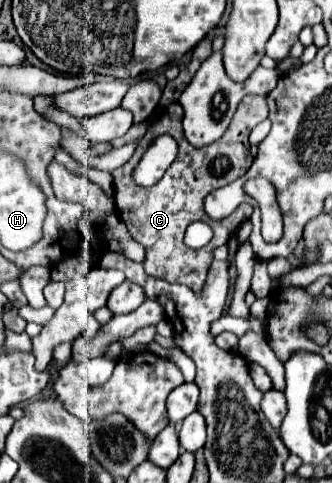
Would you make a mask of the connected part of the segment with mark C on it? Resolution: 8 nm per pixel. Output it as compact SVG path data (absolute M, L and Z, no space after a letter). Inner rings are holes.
M245 96L237 112L221 136L221 140L205 146L205 148L193 148L183 134L181 120L183 120L183 108L179 102L169 104L167 108L161 110L159 118L151 124L147 134L143 138L159 138L163 134L169 134L177 140L179 144L179 154L175 162L167 168L163 178L149 188L143 188L135 184L133 180L133 170L135 170L135 154L119 168L113 170L113 180L115 180L115 208L119 218L125 222L127 230L131 236L145 248L145 262L143 268L149 276L175 282L175 284L185 284L193 292L201 292L205 286L205 276L213 260L213 250L217 246L223 246L229 242L229 238L237 232L243 220L247 220L253 212L251 206L239 206L231 216L225 220L209 220L203 210L203 200L209 192L229 184L231 180L239 178L245 174L251 166L251 152L249 152L249 132L267 118L267 100L265 96ZM197 220L207 220L207 224L213 228L213 240L201 248L201 250L191 250L183 244L183 234L191 222Z

